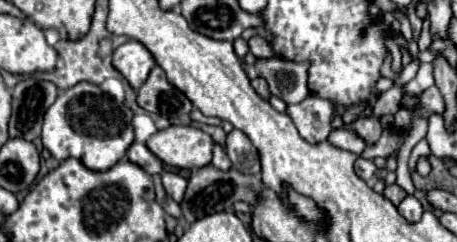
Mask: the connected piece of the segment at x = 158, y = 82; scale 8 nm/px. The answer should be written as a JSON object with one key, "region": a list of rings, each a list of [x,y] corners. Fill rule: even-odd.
{"region":[[[154,66],[144,86],[138,90],[138,104],[146,112],[160,114],[168,120],[178,120],[180,116],[186,116],[192,112],[192,102],[174,88],[160,66]]]}

